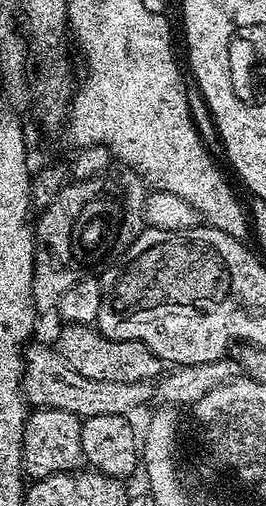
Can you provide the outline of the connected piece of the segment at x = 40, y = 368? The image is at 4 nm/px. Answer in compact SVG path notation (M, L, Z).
M32 344L25 353L23 371L23 392L28 406L35 409L64 409L81 419L93 415L131 415L150 397L153 389L148 382L141 383L108 383L106 379L85 379L65 363L65 359L54 348L47 345Z

